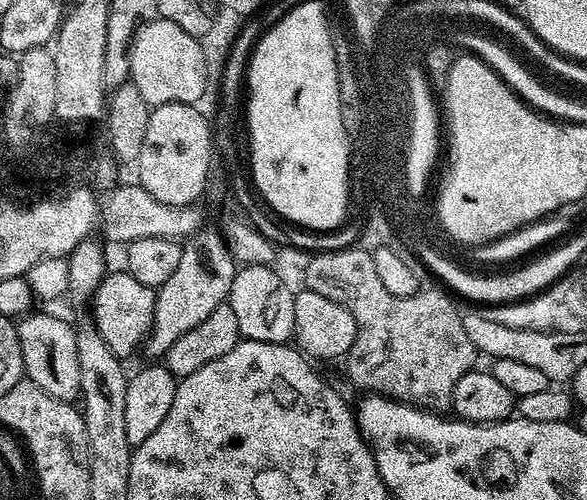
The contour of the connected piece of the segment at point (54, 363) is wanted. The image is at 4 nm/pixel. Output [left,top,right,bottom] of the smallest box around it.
[16,311,82,402]

